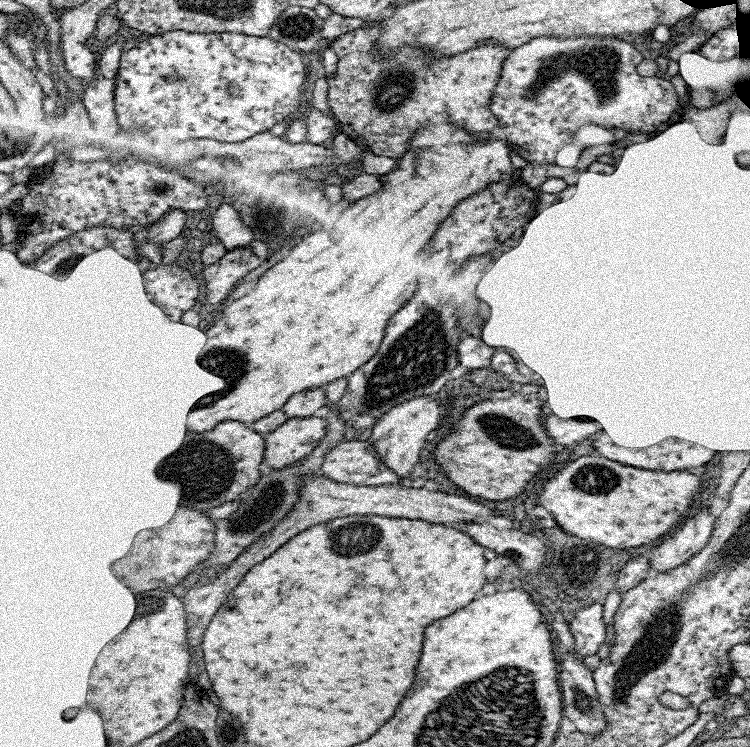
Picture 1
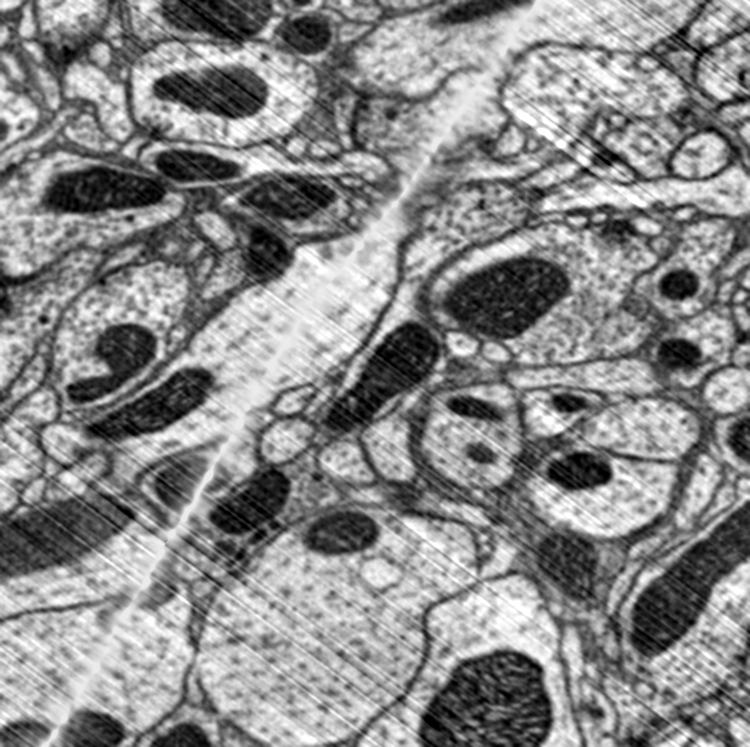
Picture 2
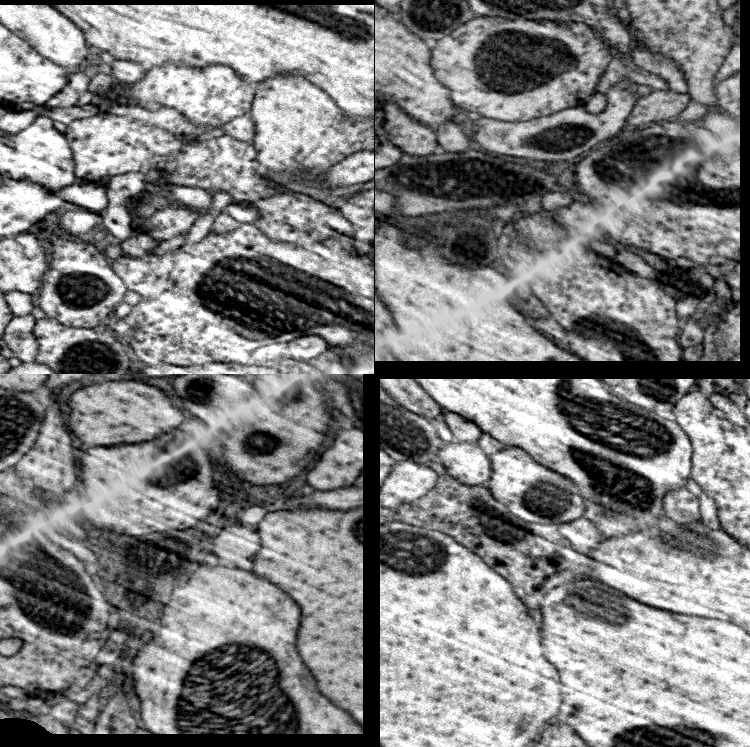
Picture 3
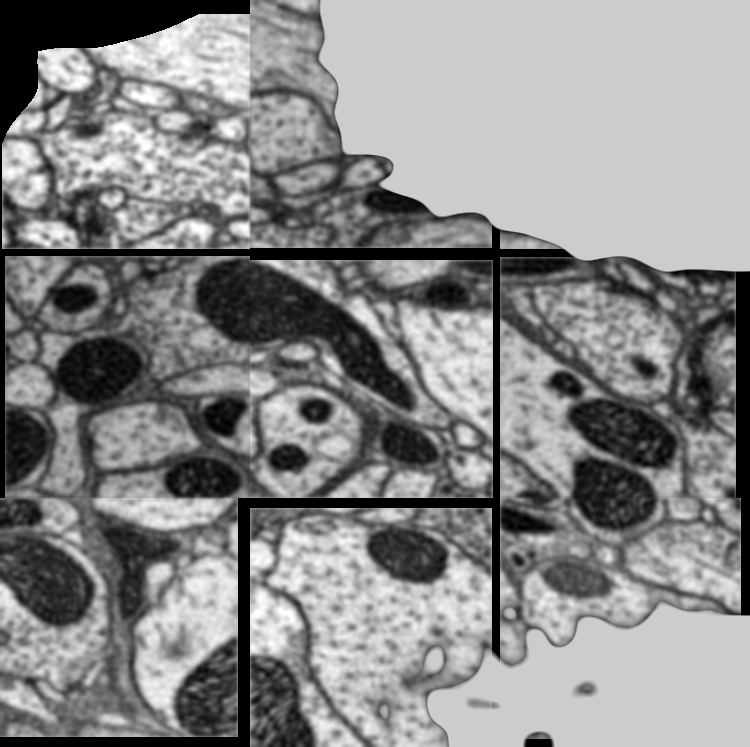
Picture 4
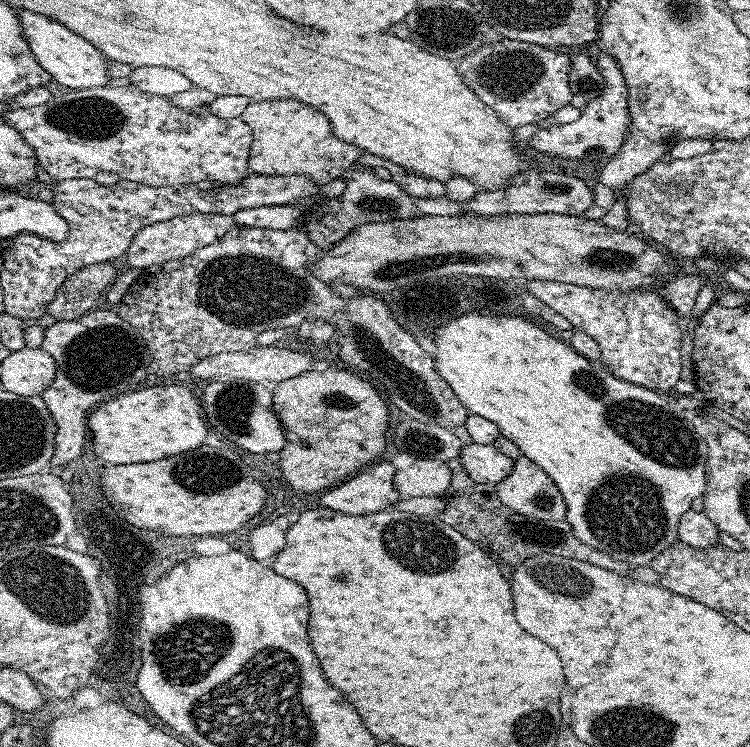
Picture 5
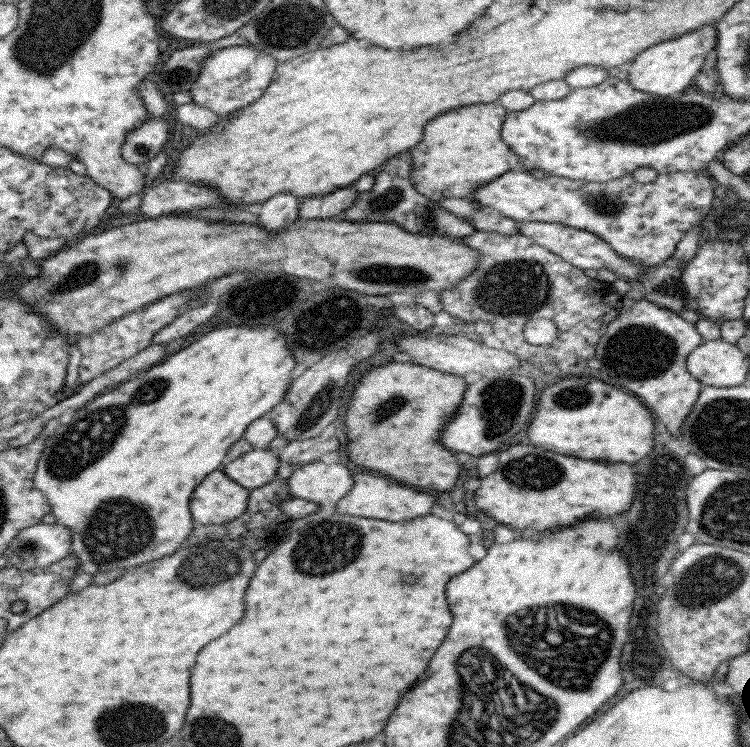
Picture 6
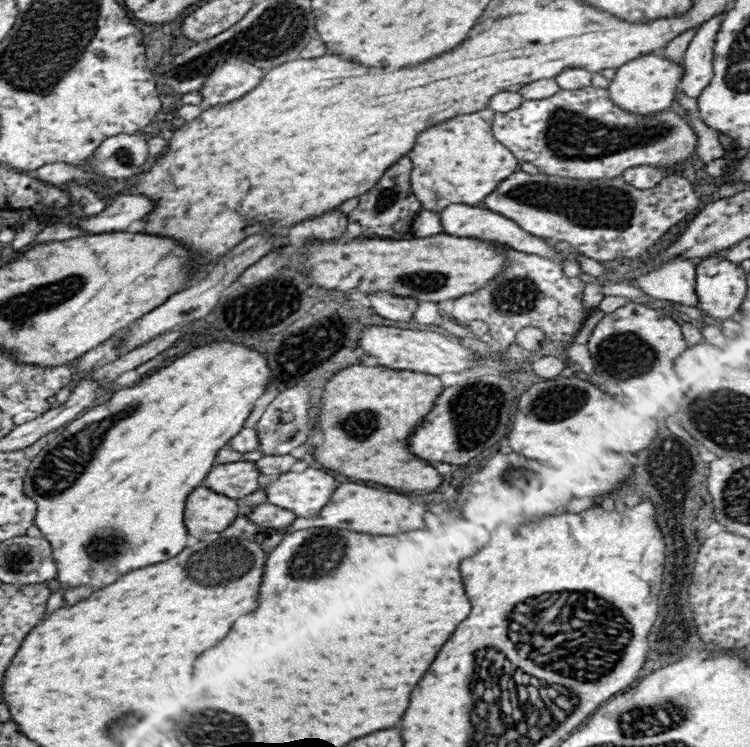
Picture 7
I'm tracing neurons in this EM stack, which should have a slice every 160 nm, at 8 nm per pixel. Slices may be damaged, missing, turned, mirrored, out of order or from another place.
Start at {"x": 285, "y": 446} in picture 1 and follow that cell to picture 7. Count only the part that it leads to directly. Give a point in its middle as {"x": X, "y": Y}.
{"x": 236, "y": 479}

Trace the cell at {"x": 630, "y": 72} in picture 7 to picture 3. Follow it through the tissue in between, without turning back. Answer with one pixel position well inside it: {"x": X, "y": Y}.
{"x": 59, "y": 41}

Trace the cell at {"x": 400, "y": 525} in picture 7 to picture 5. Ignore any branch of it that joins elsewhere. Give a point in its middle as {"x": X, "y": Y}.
{"x": 372, "y": 492}

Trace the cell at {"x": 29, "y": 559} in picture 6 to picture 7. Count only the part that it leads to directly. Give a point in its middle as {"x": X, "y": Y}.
{"x": 25, "y": 560}

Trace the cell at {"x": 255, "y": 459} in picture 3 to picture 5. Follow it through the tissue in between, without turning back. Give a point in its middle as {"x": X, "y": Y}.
{"x": 334, "y": 422}

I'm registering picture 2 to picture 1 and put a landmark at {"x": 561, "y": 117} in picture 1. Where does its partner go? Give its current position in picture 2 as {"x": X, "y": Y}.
{"x": 573, "y": 114}

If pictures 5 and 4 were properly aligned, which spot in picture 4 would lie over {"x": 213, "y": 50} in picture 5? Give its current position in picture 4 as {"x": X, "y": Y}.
{"x": 215, "y": 64}

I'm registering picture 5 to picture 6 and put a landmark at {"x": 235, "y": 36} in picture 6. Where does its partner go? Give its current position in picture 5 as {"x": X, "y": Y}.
{"x": 514, "y": 36}

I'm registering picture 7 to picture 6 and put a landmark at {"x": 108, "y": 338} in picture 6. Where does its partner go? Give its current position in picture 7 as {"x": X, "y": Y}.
{"x": 99, "y": 344}

